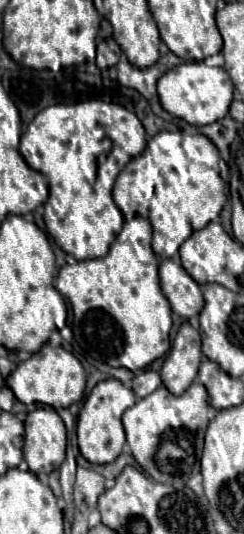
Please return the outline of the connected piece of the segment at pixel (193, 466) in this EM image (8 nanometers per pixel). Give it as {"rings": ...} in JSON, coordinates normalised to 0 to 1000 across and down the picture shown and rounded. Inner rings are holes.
{"rings":[[[795,712],[746,742],[713,742],[656,723],[631,730],[631,738],[574,745],[508,772],[500,794],[541,854],[590,876],[590,884],[607,884],[639,903],[746,906],[770,899],[770,891],[795,891],[820,880],[820,824],[836,820],[828,813],[881,775],[885,768],[852,753],[844,727],[828,715]]]}

